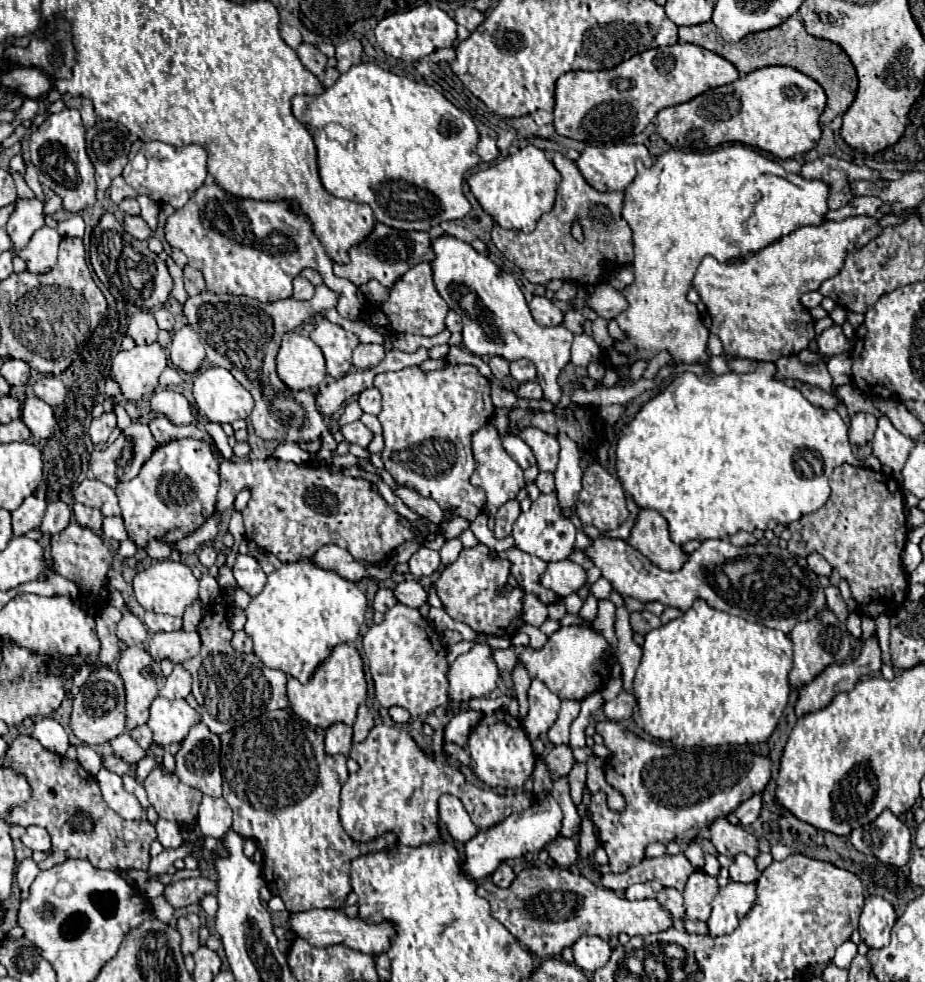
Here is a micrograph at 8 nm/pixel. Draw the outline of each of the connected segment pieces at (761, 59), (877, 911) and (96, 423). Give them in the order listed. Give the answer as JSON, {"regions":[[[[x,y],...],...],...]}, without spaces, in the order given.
{"regions":[[[[790,17],[788,21],[784,21],[782,25],[778,25],[774,29],[766,29],[766,31],[760,31],[760,33],[746,35],[738,43],[726,43],[718,35],[714,23],[702,23],[702,25],[694,25],[694,27],[680,27],[678,37],[680,37],[682,43],[700,45],[700,47],[704,47],[708,51],[714,51],[716,55],[728,59],[740,71],[740,75],[748,75],[750,71],[760,69],[760,67],[768,67],[768,65],[788,65],[788,67],[794,67],[794,69],[802,71],[804,75],[812,77],[814,81],[818,81],[822,85],[822,89],[826,91],[826,97],[828,97],[826,109],[820,117],[822,127],[828,125],[834,117],[844,115],[848,111],[848,107],[852,105],[854,97],[856,97],[858,77],[856,77],[856,69],[850,63],[848,55],[836,43],[808,35],[806,29],[804,29],[804,23],[798,17]]],[[[868,897],[860,915],[860,935],[870,949],[882,949],[890,943],[890,929],[896,923],[894,907],[882,897]]],[[[110,411],[110,413],[104,413],[102,417],[98,419],[92,419],[92,425],[90,425],[90,439],[92,443],[102,443],[110,437],[112,429],[116,427],[116,415]]]]}

